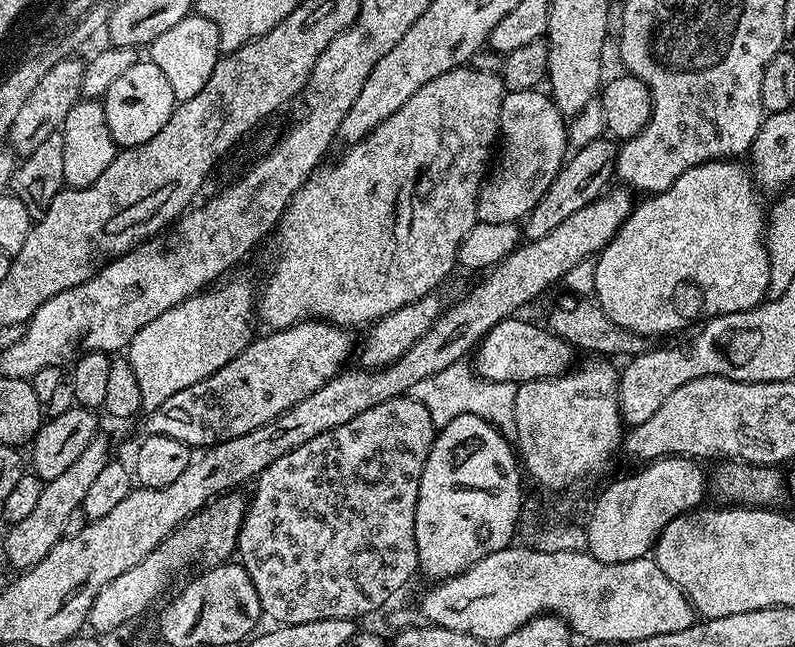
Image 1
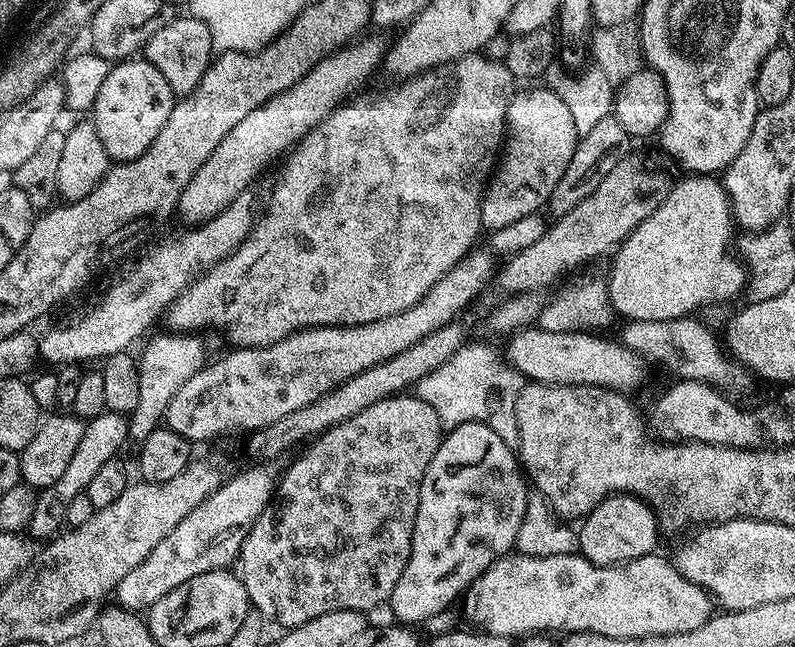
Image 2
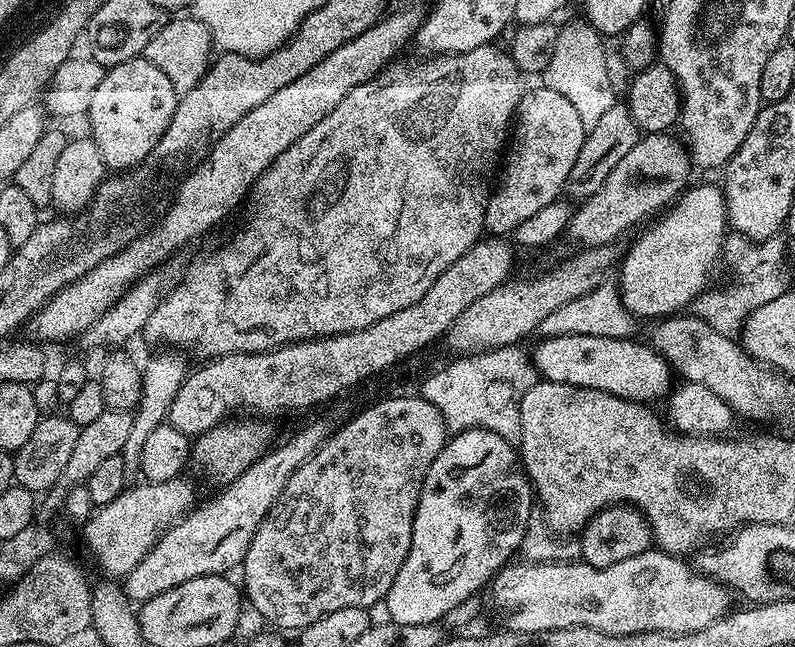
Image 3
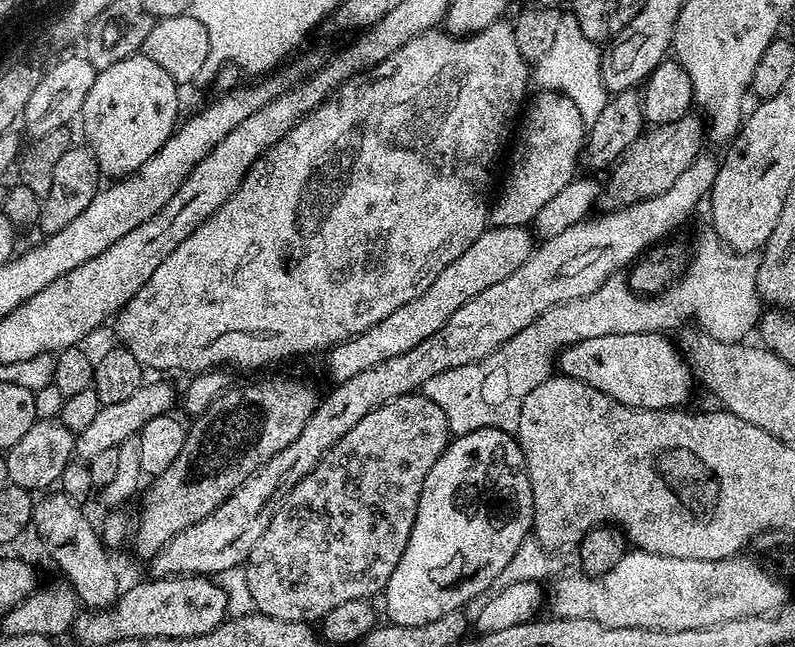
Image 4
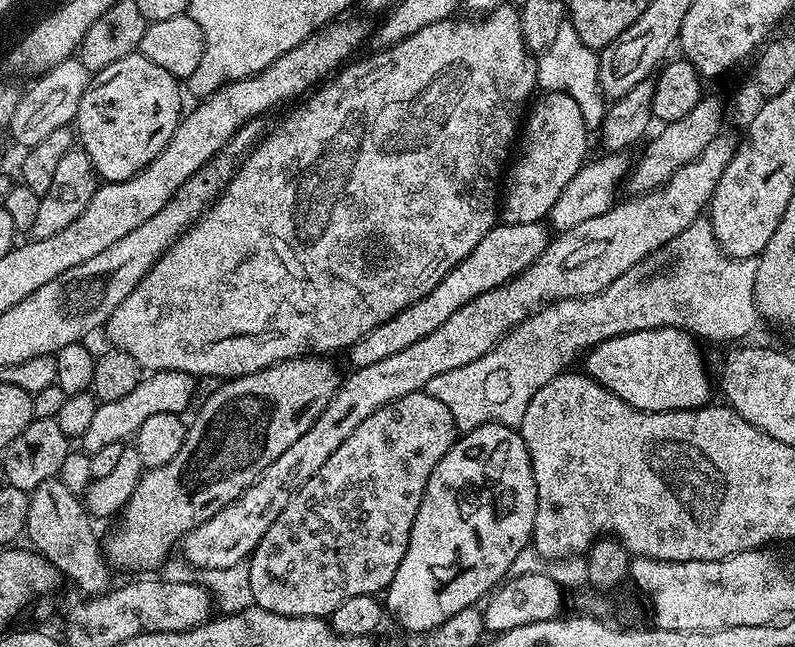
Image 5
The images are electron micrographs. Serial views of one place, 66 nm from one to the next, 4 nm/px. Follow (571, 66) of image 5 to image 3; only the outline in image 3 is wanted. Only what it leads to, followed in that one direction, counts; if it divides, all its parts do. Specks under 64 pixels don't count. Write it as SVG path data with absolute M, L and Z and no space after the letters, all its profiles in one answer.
M579 19L559 25L552 57L542 73L542 84L550 90L558 90L562 98L567 98L574 105L582 126L587 130L594 126L594 122L598 122L598 118L602 118L602 114L606 114L606 110L617 104L618 96L615 86L612 85L608 56L604 53L605 41L593 24L588 23L587 19Z

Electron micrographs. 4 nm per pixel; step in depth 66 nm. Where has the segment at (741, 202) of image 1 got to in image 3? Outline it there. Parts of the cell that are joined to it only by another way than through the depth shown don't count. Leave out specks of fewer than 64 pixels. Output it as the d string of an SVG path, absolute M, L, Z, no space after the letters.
M712 184L685 187L671 207L652 223L629 246L620 264L620 301L637 318L667 318L683 313L687 309L684 307L691 300L699 301L701 292L709 287L708 279L716 263L721 263L729 227L723 191Z

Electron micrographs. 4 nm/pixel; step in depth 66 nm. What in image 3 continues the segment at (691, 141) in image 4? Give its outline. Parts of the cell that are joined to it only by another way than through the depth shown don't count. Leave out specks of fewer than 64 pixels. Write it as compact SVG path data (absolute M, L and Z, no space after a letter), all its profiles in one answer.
M668 132L641 135L640 141L623 156L622 162L618 162L618 166L606 174L606 182L602 182L602 186L598 186L598 190L594 190L594 194L587 200L579 201L577 208L580 209L576 208L569 218L567 238L580 244L576 246L584 248L612 246L627 228L640 223L643 225L649 218L667 209L684 191L684 179L687 178L688 171L693 171L694 168L687 147L681 146L678 140L677 144Z

